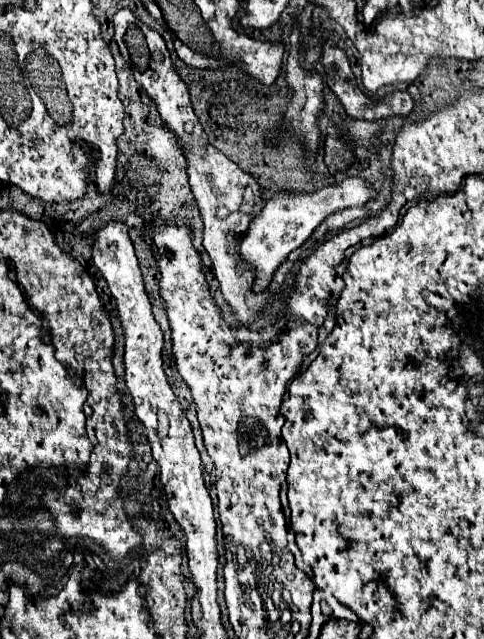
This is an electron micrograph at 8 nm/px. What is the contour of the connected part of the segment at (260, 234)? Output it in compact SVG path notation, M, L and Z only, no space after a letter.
M348 177L340 185L322 187L312 193L294 193L294 191L278 191L262 209L262 213L252 221L248 233L242 237L240 243L240 255L244 263L254 265L256 269L256 281L254 291L264 291L268 283L272 281L274 271L280 263L284 263L284 255L298 249L312 231L334 211L346 209L346 207L362 207L370 197L376 193L366 187L366 183L360 177Z

